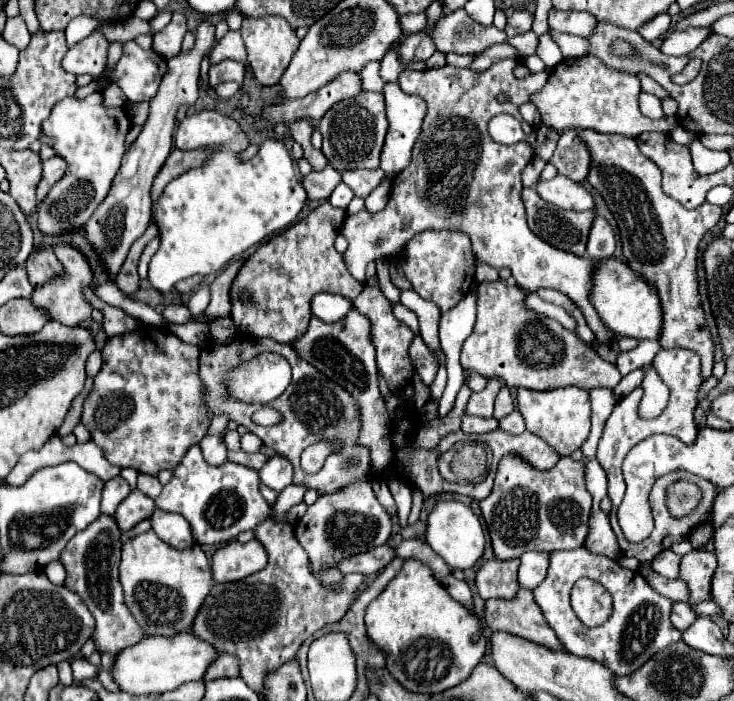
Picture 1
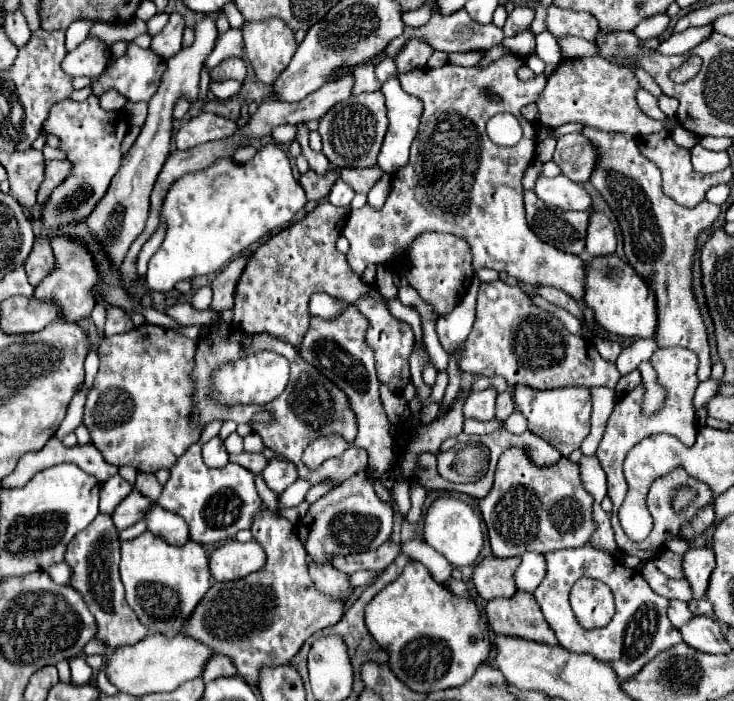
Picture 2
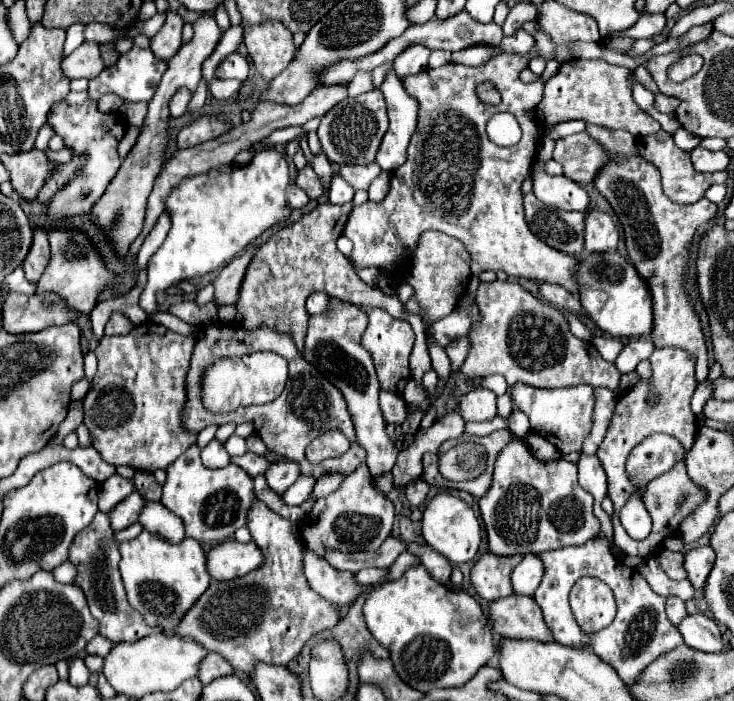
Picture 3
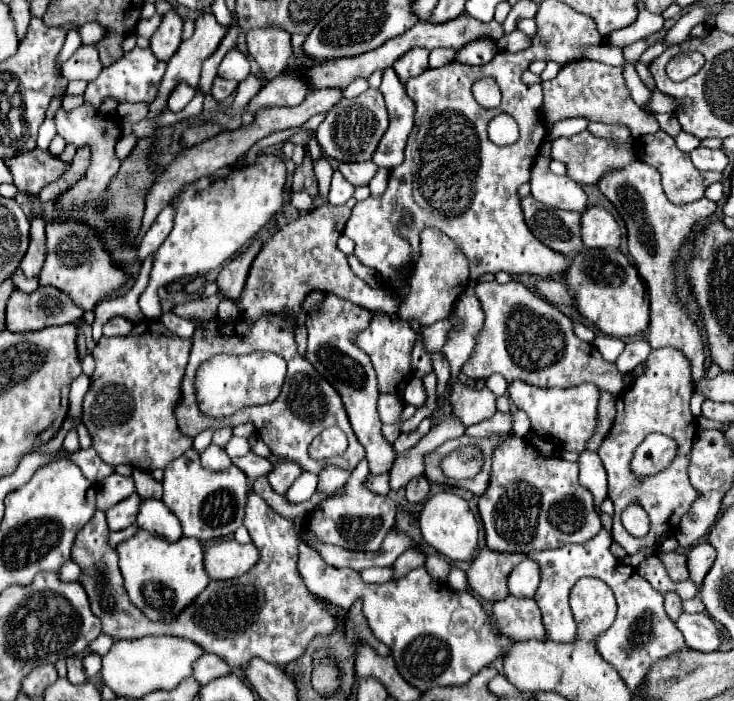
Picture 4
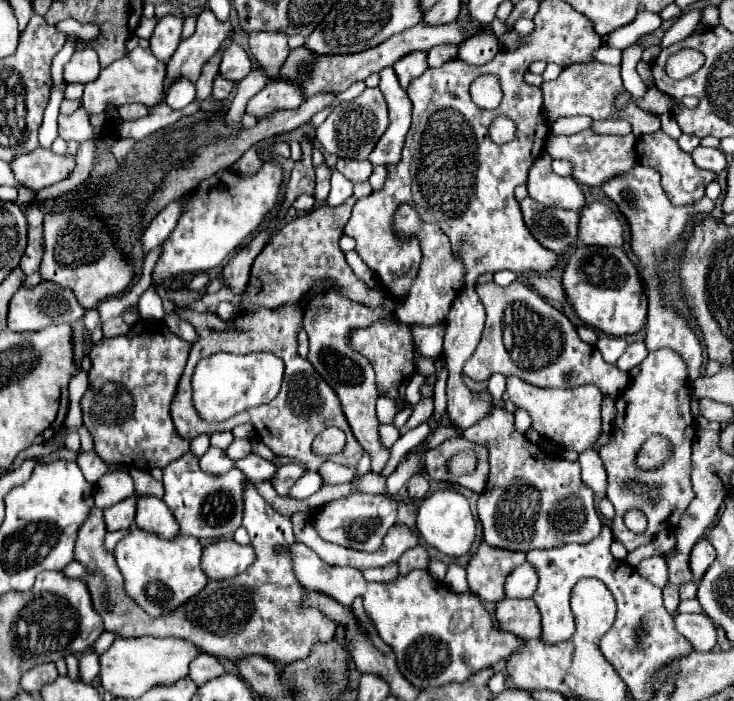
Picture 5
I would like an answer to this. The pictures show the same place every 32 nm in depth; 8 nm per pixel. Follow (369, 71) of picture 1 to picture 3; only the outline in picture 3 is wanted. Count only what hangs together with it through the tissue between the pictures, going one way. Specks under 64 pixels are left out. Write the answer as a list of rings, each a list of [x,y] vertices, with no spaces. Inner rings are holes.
[[[356,72],[354,80],[348,86],[348,96],[358,96],[358,94],[372,90],[372,88],[376,88],[372,82],[372,72],[360,72],[360,74]]]

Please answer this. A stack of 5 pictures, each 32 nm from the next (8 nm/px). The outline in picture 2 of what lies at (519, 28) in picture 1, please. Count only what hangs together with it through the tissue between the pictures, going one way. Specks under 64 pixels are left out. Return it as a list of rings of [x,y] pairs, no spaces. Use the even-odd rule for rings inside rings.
[[[516,6],[512,10],[512,14],[508,16],[508,20],[506,20],[504,34],[506,36],[514,36],[518,32],[524,32],[524,30],[530,28],[532,20],[534,20],[534,10],[532,8],[528,8],[528,6]]]

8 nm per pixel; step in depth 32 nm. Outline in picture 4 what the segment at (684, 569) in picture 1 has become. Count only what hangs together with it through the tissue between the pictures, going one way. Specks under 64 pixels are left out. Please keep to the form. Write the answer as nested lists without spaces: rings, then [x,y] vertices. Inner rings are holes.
[[[696,544],[688,554],[686,554],[686,566],[690,572],[690,580],[700,588],[704,582],[704,576],[712,568],[716,560],[716,550],[710,544]]]

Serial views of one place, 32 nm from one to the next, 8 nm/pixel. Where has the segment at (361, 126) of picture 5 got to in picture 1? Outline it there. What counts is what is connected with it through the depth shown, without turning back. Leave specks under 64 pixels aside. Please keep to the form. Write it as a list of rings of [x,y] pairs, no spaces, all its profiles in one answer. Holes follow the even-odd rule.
[[[362,92],[356,98],[348,98],[334,104],[328,110],[328,114],[322,116],[318,126],[324,136],[322,152],[334,170],[338,172],[358,170],[358,168],[374,170],[380,166],[380,152],[388,130],[382,92]]]

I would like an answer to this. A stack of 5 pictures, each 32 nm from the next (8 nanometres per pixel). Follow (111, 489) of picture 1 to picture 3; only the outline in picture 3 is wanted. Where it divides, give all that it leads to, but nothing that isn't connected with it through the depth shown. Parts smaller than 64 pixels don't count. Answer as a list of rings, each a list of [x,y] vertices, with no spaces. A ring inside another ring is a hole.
[[[118,474],[110,476],[108,480],[102,482],[100,494],[98,494],[98,508],[100,512],[110,512],[118,502],[122,502],[126,496],[130,496],[134,492],[134,484],[128,478],[122,478]]]

